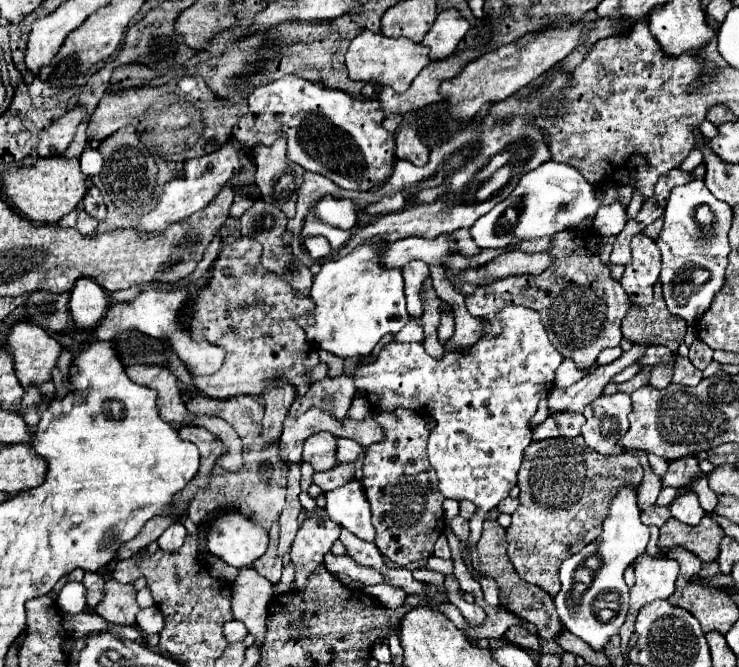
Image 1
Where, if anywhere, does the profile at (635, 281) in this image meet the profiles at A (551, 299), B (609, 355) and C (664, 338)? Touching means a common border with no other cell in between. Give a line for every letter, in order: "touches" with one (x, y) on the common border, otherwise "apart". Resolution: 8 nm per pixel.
A: touches (625, 292)
B: apart
C: touches (652, 298)

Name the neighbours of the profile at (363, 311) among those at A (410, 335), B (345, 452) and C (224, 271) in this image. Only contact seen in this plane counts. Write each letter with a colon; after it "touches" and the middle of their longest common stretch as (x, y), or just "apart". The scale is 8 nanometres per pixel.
A: touches (403, 326)
B: apart
C: touches (304, 331)

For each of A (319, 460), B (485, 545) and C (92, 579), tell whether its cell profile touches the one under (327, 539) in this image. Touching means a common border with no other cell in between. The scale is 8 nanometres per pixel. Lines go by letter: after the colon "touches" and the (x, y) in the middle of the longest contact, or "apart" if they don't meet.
A: apart
B: apart
C: apart

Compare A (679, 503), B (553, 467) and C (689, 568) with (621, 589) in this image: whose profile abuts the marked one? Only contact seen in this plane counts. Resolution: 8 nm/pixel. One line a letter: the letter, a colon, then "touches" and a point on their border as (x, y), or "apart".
A: apart
B: touches (595, 538)
C: apart

